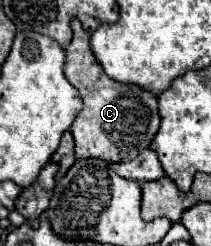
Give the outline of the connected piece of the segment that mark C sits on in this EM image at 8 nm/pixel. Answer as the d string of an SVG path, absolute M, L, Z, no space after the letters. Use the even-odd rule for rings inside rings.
M72 18L72 30L74 38L66 48L64 76L80 92L84 102L84 108L70 128L76 142L76 158L100 158L108 164L128 162L136 158L140 150L146 150L156 136L160 126L158 100L152 92L146 92L138 86L110 80L98 66L90 50L90 34L80 26L78 18Z

